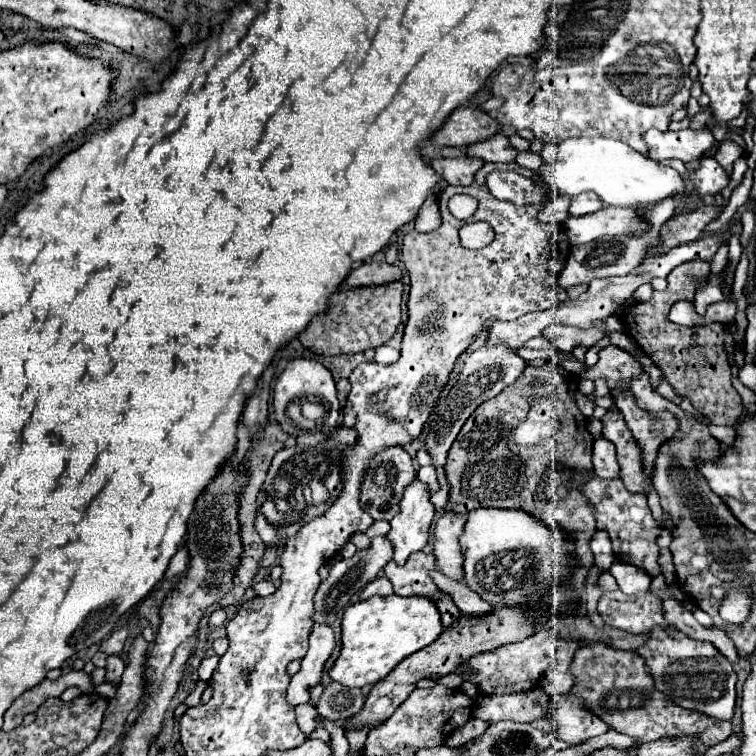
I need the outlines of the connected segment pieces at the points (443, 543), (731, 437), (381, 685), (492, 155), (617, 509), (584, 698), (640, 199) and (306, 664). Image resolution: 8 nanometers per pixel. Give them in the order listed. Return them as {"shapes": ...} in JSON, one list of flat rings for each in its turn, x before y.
{"shapes":[[[446,511,442,519,436,521,434,527,434,557,436,557,436,569,454,579,462,581,464,571,462,571,462,551,458,537,464,533,464,519,452,511]],[[709,422,709,432,710,434,718,439,718,441,722,444,726,444,727,446,731,446,734,443,736,434,733,426,716,426]],[[502,607,502,609,494,609,490,615,484,617,466,617,462,615,456,627,446,629,436,641,434,645,428,645,426,649,420,649,418,653,414,653,414,657,406,657,406,661,402,661,402,665,398,665,398,669,394,669,394,673,390,673,390,677,384,677,382,681,378,681,378,685,372,685,370,693,366,695,366,703,362,707,362,711,358,715,354,715,346,725,354,727,354,725,364,725,368,727,370,723,376,721,386,721,398,705,402,705,408,695,416,689,416,683,420,679,438,679,442,675,452,673,458,665,462,665,464,661,468,661,470,657,484,653,484,651,492,651,500,645,506,643,516,643,516,641,524,641,526,637,530,637,532,633,540,631,542,627,536,625,534,617,530,617,524,609,520,607]],[[496,133,494,137,488,137,486,141,468,145,466,153,470,157,480,157,482,161,488,161,488,163,510,163,518,155,518,151,510,145,508,137,502,133]],[[596,477,584,485,584,495,590,499,596,511,596,527,604,529,610,535,614,555,622,563,636,565,648,575,656,577,660,573,660,565,656,563,658,559,658,545,656,545,656,535,658,535,658,523,652,517,652,511,646,503,646,497,640,493,630,493,624,483,612,483,612,481,598,481]],[[602,643,580,647,570,665,570,673,574,675,574,685,568,695,578,697,582,705,600,717,610,729,618,729,618,733,634,737,634,747,666,737,692,735,696,737,696,749,702,755,708,747,732,735,732,725,728,721,716,721,702,713,676,707,664,693,656,691,644,659,636,653,616,651]],[[580,137,564,141,552,163,550,182,564,195,594,191,604,205,612,207,652,207,668,197,682,197,686,189,678,171,660,165,658,161,630,149,626,143,610,137]],[[314,625,310,635,310,649,302,659,302,669,290,679,286,701,296,707,310,701,310,689,320,683,326,661,336,647,334,633,328,625]]]}

